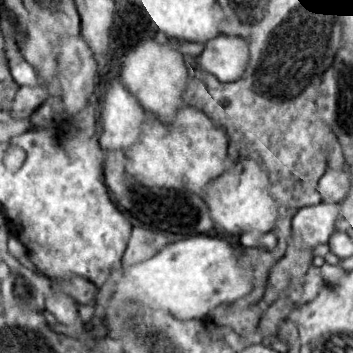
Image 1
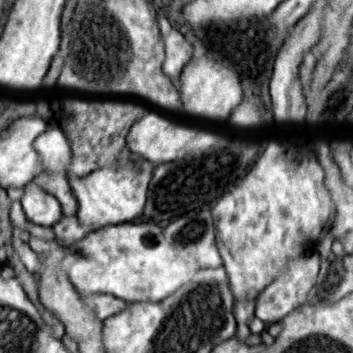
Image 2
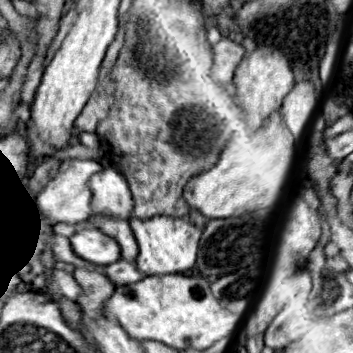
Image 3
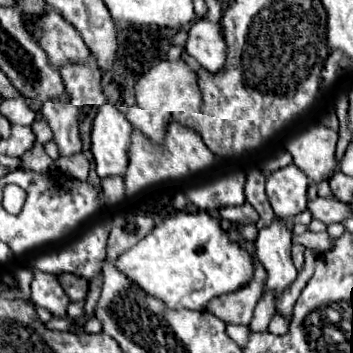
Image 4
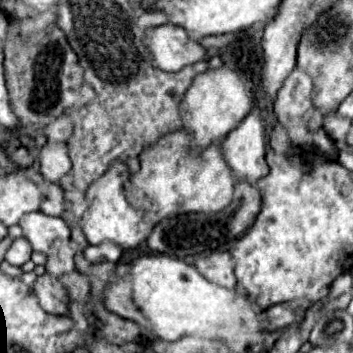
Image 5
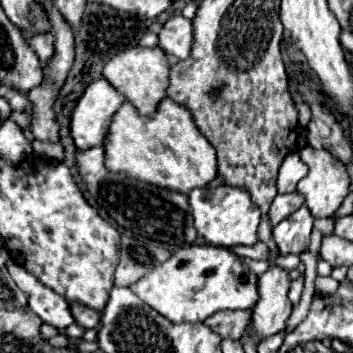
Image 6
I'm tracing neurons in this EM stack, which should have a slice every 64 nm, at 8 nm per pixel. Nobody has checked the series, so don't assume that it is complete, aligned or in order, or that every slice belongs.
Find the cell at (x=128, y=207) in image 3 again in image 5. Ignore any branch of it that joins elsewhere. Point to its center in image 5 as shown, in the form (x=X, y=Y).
(x=55, y=161)

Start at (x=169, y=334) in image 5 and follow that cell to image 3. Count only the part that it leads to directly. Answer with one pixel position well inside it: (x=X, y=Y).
(x=181, y=312)

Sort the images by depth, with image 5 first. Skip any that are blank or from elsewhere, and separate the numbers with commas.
5, 1, 4, 6, 2, 3

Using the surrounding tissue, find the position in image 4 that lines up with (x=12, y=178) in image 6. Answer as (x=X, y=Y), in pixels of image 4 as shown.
(x=34, y=203)

